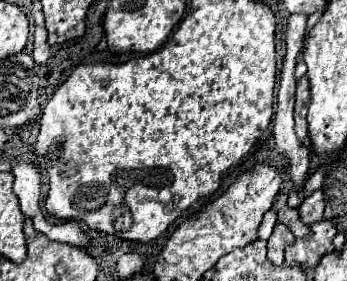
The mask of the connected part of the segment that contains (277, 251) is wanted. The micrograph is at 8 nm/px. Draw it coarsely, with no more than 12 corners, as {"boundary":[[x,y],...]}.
{"boundary":[[276,223],[268,239],[268,259],[282,265],[282,255],[296,241],[292,231]]}

